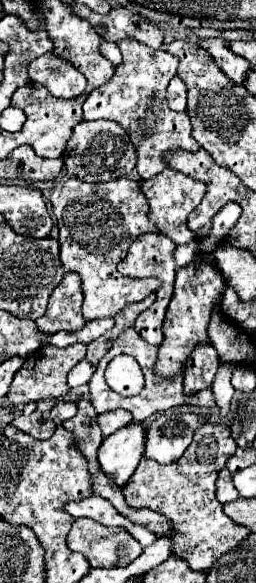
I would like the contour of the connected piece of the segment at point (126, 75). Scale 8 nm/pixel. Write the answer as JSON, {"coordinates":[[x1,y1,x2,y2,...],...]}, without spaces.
{"coordinates":[[122,39,118,47,124,61,116,67,112,83,92,91,84,103,84,117,88,121,110,119,126,129,136,149,136,171,142,179,150,179,164,169,164,153,172,149,198,151,200,145,190,135,188,113,176,113,166,105,166,87,176,75,178,59,162,49,150,49,136,39]]}

